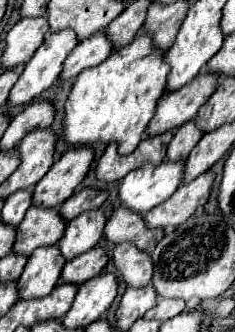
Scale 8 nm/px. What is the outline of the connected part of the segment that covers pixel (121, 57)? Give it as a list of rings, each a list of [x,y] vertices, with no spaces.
[[[138,35],[122,51],[112,53],[102,65],[82,71],[64,103],[62,131],[68,145],[92,147],[96,143],[116,143],[120,155],[128,155],[142,141],[156,101],[164,93],[170,67],[162,61],[164,51],[154,49],[148,35]]]

